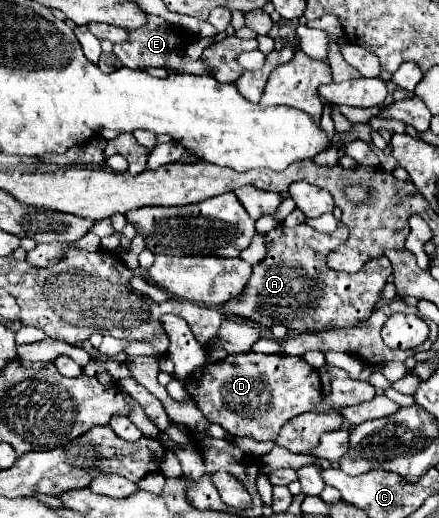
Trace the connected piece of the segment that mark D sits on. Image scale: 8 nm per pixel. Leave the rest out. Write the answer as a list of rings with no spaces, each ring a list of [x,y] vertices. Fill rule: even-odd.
[[[231,354],[225,360],[209,362],[187,378],[185,390],[211,424],[223,426],[231,436],[269,440],[279,434],[281,422],[313,410],[321,400],[319,372],[303,358],[287,354]],[[243,410],[265,410],[257,418],[245,418]]]

